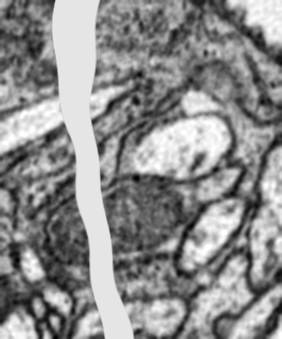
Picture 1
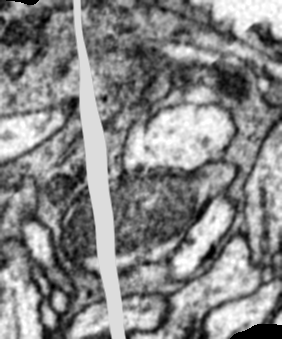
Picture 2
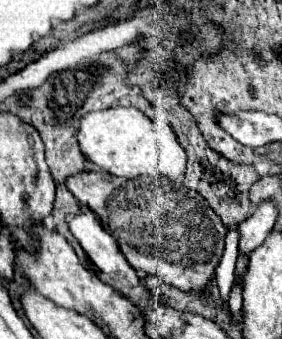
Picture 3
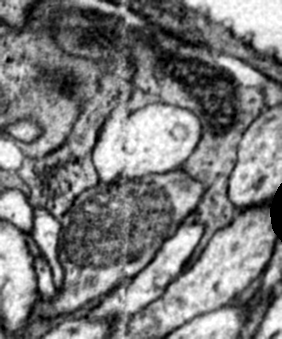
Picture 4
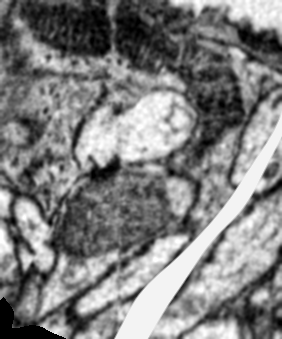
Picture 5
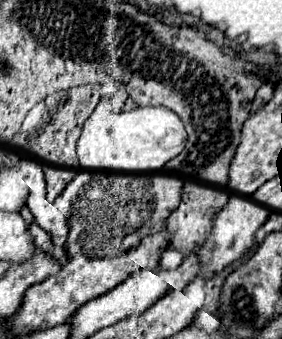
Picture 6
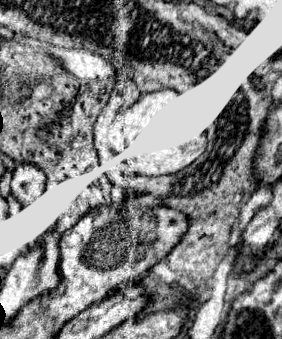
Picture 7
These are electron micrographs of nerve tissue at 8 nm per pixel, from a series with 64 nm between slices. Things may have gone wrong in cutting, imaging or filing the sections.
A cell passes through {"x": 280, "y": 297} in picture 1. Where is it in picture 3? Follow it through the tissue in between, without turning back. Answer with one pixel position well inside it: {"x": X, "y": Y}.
{"x": 68, "y": 334}

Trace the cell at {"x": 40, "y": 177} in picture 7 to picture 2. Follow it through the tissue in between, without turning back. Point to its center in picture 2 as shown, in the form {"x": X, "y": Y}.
{"x": 60, "y": 301}

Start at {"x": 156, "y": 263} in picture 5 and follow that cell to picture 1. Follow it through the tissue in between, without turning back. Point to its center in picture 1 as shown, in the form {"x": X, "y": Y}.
{"x": 219, "y": 223}

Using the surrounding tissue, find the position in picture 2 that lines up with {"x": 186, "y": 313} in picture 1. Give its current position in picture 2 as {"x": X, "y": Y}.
{"x": 179, "y": 307}

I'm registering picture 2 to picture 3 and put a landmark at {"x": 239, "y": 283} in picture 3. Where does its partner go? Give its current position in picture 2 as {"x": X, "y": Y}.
{"x": 41, "y": 277}

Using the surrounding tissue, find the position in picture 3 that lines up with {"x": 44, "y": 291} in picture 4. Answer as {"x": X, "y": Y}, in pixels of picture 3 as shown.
{"x": 237, "y": 291}

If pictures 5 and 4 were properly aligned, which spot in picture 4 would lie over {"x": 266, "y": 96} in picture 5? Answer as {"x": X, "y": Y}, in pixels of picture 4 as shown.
{"x": 267, "y": 106}

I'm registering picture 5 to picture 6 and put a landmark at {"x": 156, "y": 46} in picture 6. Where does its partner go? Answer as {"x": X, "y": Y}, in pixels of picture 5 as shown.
{"x": 152, "y": 41}

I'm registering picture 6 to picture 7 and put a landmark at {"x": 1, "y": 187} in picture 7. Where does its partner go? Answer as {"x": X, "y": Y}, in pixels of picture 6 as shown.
{"x": 19, "y": 196}

